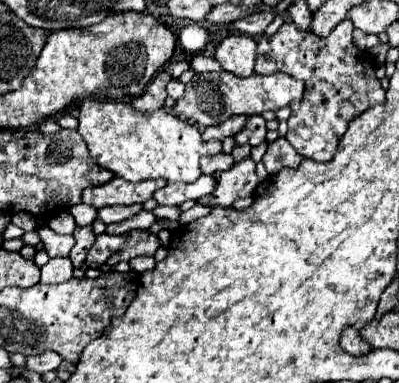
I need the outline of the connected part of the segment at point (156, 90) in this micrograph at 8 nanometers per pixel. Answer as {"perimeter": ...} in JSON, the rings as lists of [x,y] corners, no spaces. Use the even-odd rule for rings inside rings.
{"perimeter":[[[158,72],[154,76],[154,80],[148,84],[146,92],[138,98],[132,100],[132,108],[140,110],[140,112],[154,112],[158,108],[164,106],[164,100],[166,100],[166,84],[170,82],[170,74],[168,72]]]}

